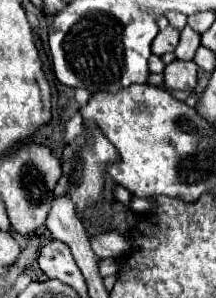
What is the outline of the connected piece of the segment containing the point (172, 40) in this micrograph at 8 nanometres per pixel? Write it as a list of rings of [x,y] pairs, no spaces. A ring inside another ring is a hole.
[[[168,25],[166,29],[162,29],[156,35],[154,43],[152,43],[152,53],[154,55],[164,55],[168,51],[174,51],[176,45],[178,45],[178,35],[180,35],[180,31],[172,29],[172,25]]]

